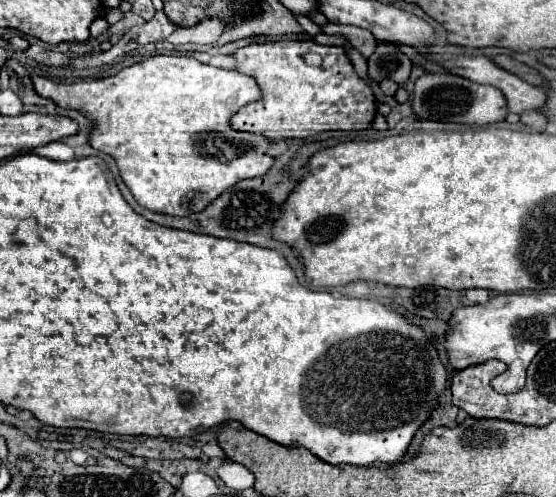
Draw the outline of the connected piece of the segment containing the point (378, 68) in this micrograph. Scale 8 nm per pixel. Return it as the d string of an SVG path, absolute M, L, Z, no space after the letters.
M380 42L374 50L374 54L368 58L368 74L374 82L382 80L394 80L398 84L404 84L412 72L410 58L400 52L398 46Z

